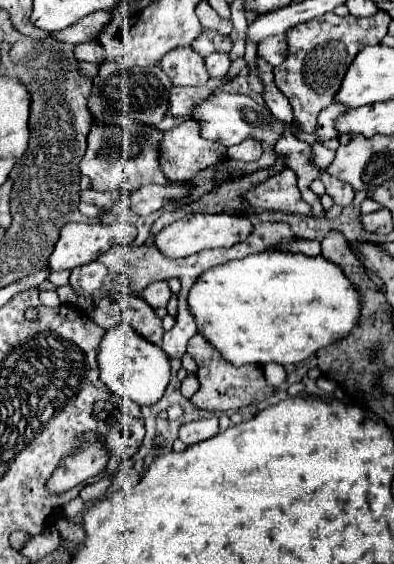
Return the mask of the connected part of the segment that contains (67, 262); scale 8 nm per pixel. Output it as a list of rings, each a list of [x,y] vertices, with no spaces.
[[[70,222],[60,230],[60,238],[48,256],[52,270],[72,270],[96,260],[114,244],[130,244],[134,234],[122,224],[78,224]]]

